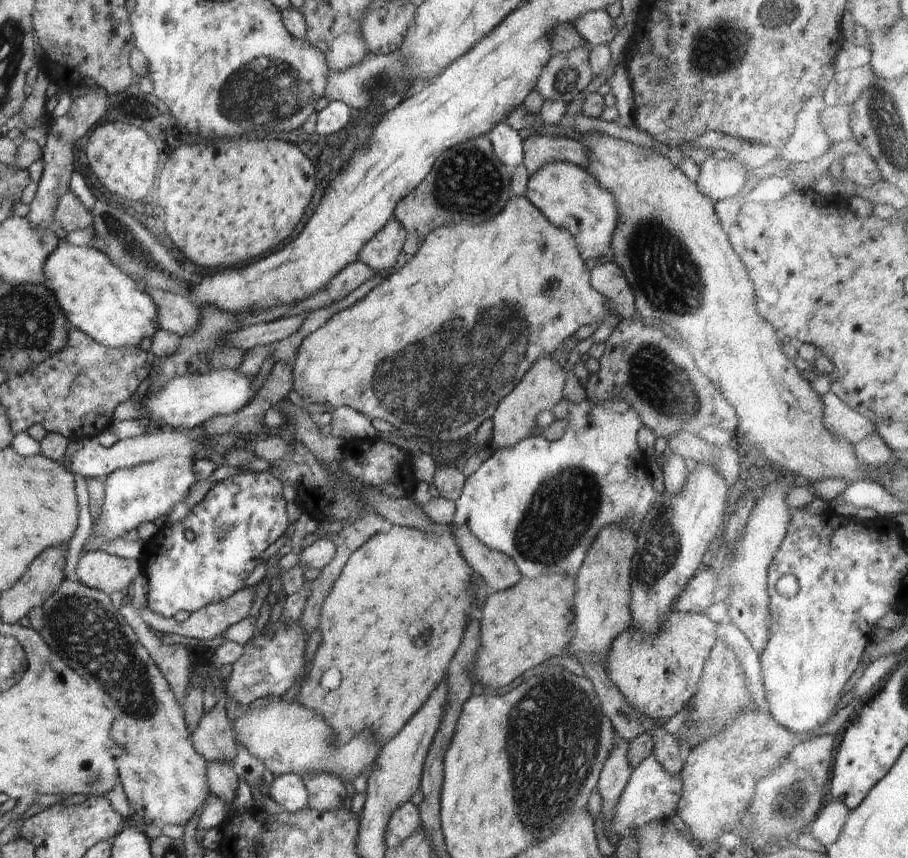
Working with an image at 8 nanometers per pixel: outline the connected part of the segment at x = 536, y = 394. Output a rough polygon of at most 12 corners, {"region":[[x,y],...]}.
{"region":[[544,355],[494,411],[491,439],[513,447],[564,398],[566,369]]}

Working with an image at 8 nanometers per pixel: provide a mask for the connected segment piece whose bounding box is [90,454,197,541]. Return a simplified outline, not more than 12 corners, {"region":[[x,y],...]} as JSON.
{"region":[[187,454],[104,480],[90,536],[124,538],[168,516],[197,482]]}

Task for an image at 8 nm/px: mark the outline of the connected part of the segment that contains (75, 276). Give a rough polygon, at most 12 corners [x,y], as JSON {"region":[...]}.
{"region":[[60,242],[44,284],[69,327],[115,349],[160,329],[145,286]]}

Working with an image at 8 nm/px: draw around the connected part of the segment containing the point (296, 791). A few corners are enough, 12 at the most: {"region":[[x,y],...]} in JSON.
{"region":[[292,773],[274,777],[269,794],[288,812],[308,807],[307,790]]}

